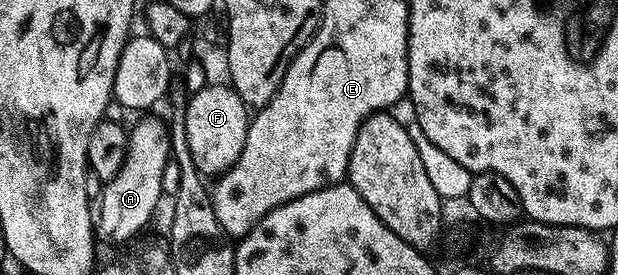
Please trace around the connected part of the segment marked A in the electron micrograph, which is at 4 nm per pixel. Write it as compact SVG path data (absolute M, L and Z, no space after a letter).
M162 119L160 120L152 120L150 122L142 123L138 128L132 128L131 131L128 133L128 153L126 154L126 158L124 159L124 165L120 168L120 172L117 173L114 179L107 181L103 185L104 193L100 196L100 212L98 208L98 215L95 217L94 220L94 232L97 237L100 236L102 239L105 240L108 244L120 244L123 240L128 240L131 236L136 236L139 234L140 231L143 230L144 227L147 226L148 223L152 220L152 215L156 212L156 207L159 206L160 200L162 201L162 197L164 196L164 187L162 186L162 174L166 170L166 162L170 158L170 153L172 151L172 141L169 140L169 125L165 123Z

